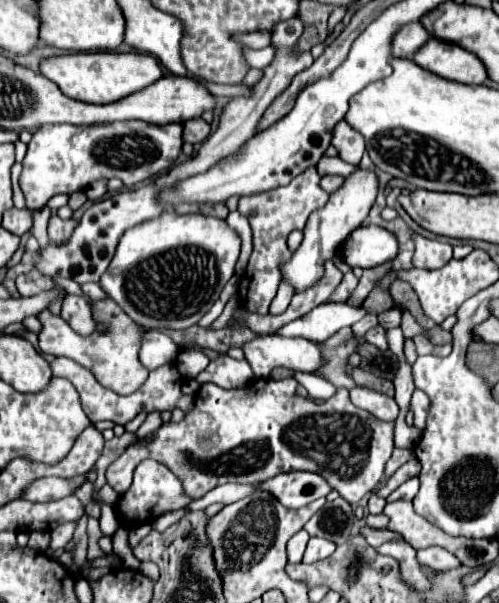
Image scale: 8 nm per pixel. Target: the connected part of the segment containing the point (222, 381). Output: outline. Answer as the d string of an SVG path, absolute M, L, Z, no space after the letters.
M220 354L206 366L204 372L196 378L198 382L214 382L220 388L226 390L238 390L248 386L248 382L254 380L252 368L246 360L234 360L228 354Z

